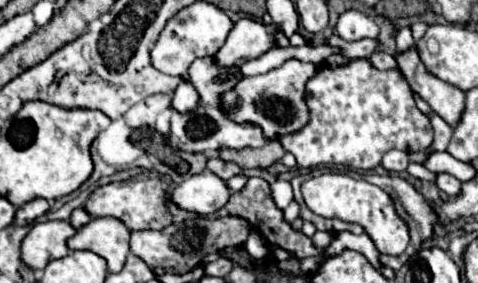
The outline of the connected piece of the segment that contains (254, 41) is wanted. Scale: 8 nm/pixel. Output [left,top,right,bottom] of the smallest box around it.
[213,17,289,67]

